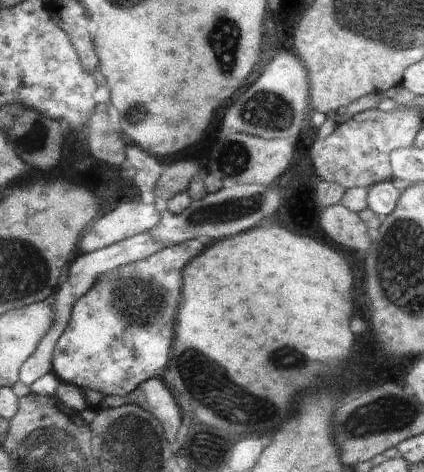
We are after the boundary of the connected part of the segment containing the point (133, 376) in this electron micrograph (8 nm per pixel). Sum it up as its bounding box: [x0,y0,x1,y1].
[51,238,207,396]

